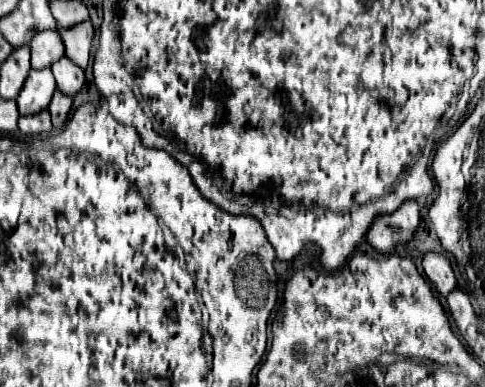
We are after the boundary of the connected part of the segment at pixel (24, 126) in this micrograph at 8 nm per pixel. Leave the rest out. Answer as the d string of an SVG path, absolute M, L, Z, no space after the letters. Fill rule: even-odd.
M44 110L44 112L34 114L34 116L20 116L18 128L20 128L20 132L24 132L24 134L42 134L42 132L50 132L50 130L52 130L50 114Z

